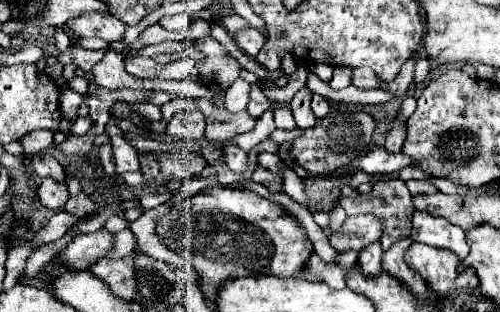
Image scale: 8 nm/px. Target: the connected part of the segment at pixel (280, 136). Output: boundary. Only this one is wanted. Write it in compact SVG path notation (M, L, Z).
M295 127L295 129L291 129L291 131L283 131L283 129L275 129L271 137L273 137L273 139L275 139L275 141L277 141L279 145L281 145L281 143L285 143L285 141L293 141L293 139L295 139L297 135L301 135L301 131L303 131L301 127Z

